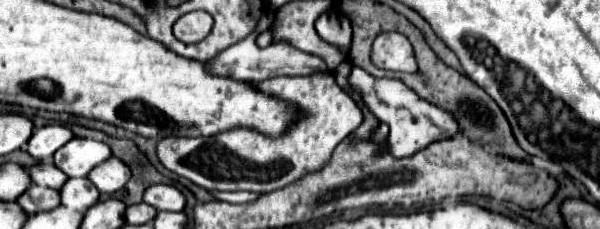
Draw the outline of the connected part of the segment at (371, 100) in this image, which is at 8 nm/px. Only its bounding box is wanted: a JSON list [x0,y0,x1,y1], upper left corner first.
[351,66,459,158]

